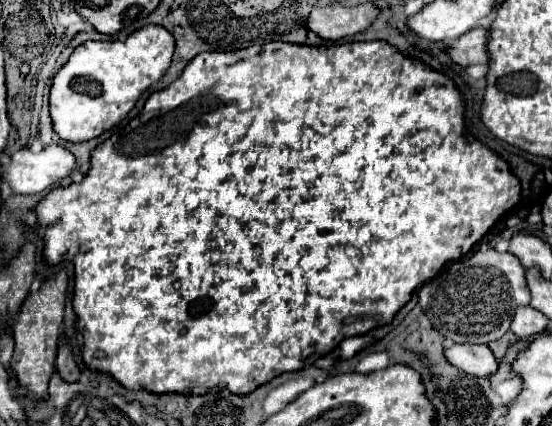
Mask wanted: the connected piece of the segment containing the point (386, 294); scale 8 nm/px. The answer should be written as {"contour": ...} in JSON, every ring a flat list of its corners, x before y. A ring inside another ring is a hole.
{"contour":[[353,41,353,43,343,43,343,45,319,45,319,47,309,47,309,45,297,45,297,43,267,43,263,47,253,45,247,49,239,51,229,51,229,53,199,53,191,63,183,69,181,77,173,81,167,89,151,93,147,99,143,111,129,121,129,125,111,135,101,147,97,147,91,155,91,171,83,177,83,181,77,185,69,185,65,189,55,189,51,191,39,205,37,205,37,221,45,229,45,259,47,263,57,265,59,259,69,259,75,265,75,289,73,289,73,307,77,313,77,329,83,333,83,359,87,367,107,371,111,373,121,385,127,389,147,389,153,393,191,393,191,395,203,395,203,389,229,389,231,393,237,395,247,395,255,391,259,385,269,383,273,377,285,373,285,371,301,371,307,365,313,365,321,355,331,353,337,349,337,345,355,335,365,335,377,327,389,325,395,317,395,313,411,299,413,291,427,283,431,277,439,273,439,269,463,257,497,221,501,215,505,215,511,207,515,207,521,199,521,183,515,175,511,175,511,167,507,161,503,161,499,155,495,155,487,145,477,141,470,134,465,137,465,103,461,99,459,89,453,85,453,81,443,73,437,73,429,69,425,63,417,59,409,59,403,53,399,53,393,45,387,41],[357,315,367,315,367,323,363,319,355,319,353,323,345,323,347,317,357,317]]}

